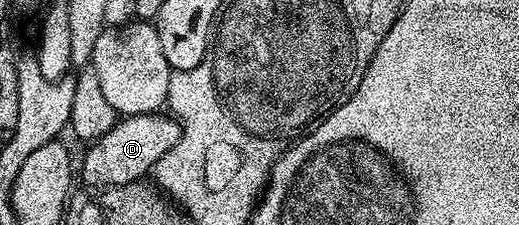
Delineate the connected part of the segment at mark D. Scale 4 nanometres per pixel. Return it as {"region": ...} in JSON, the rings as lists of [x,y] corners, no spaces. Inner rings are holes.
{"region":[[[143,113],[118,118],[116,125],[101,139],[88,144],[89,152],[79,159],[79,179],[89,187],[98,189],[127,186],[144,180],[153,166],[181,140],[181,124],[169,113]]]}

